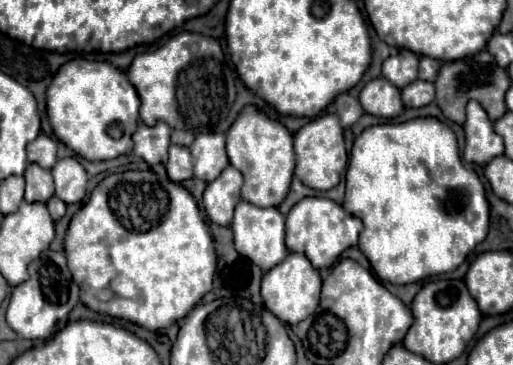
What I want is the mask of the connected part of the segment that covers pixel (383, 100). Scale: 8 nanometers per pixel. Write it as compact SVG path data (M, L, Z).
M384 77L372 79L362 89L358 99L360 99L360 105L364 107L366 113L376 115L376 117L384 117L384 119L398 117L404 109L402 101L400 101L400 89L396 89L394 85L388 85L388 81L384 81Z

